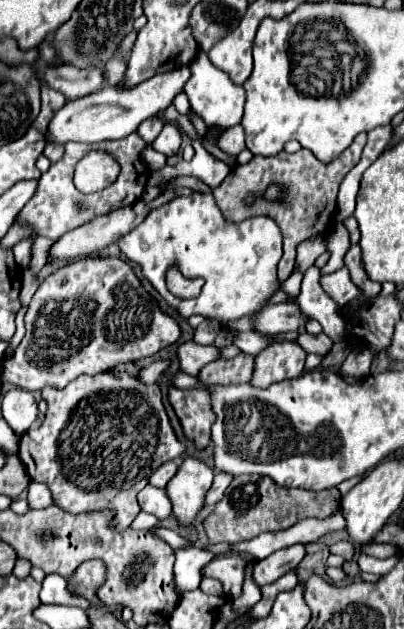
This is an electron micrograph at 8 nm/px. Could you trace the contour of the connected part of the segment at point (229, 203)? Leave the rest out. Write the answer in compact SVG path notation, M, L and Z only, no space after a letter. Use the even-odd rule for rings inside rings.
M362 132L356 136L356 140L342 152L340 158L336 158L330 164L324 164L312 156L310 150L302 148L296 154L288 152L278 152L272 158L264 156L254 156L248 164L236 166L230 170L230 174L224 178L224 182L212 190L216 206L220 208L222 216L228 222L240 222L240 210L256 210L258 216L268 216L272 218L284 236L284 256L278 264L278 280L284 282L292 272L294 272L294 262L296 262L296 248L308 238L314 236L324 236L332 230L334 216L336 216L336 196L338 196L338 186L342 178L354 168L354 164L360 162L362 150L366 144L366 134ZM268 186L280 186L282 196L278 200L264 200L258 198L252 206L242 206L242 198L248 192L264 192Z

